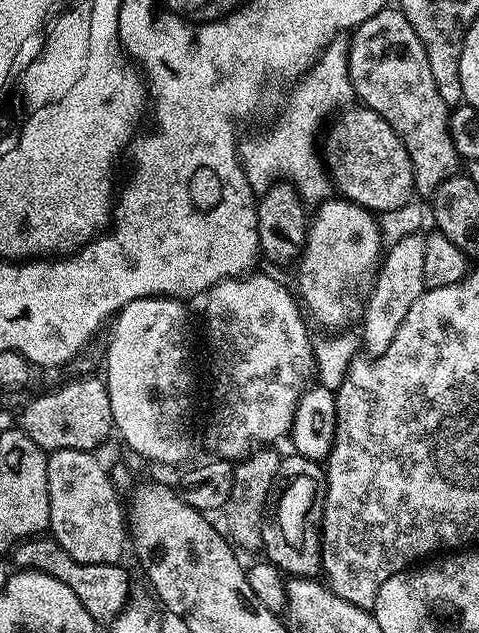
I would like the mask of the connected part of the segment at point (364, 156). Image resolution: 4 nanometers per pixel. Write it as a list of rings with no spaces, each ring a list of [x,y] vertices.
[[[362,105],[348,106],[334,119],[335,124],[325,131],[325,159],[334,186],[335,183],[339,186],[338,194],[372,213],[404,210],[410,204],[407,202],[413,199],[415,190],[413,161],[409,161],[409,153],[401,137],[393,133],[389,121]]]

